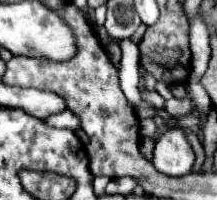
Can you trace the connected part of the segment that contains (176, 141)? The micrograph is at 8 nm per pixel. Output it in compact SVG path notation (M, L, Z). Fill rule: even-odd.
M172 129L164 133L154 147L152 165L170 177L186 175L194 165L194 151L184 137L182 129Z

